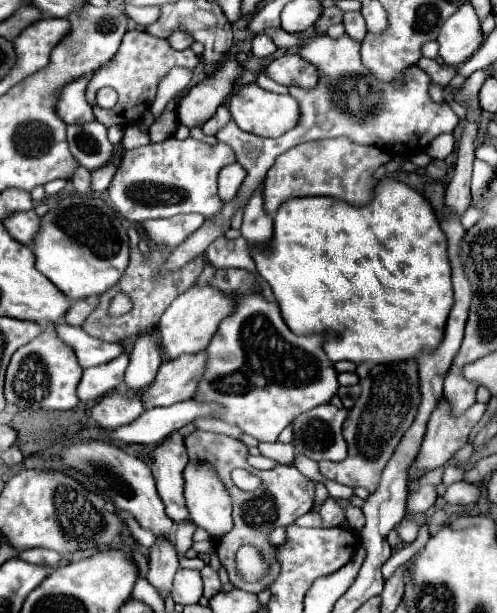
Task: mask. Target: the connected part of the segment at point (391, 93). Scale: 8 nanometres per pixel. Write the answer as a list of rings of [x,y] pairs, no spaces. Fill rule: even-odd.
[[[317,35],[309,43],[303,43],[299,47],[299,55],[307,61],[311,61],[319,71],[317,87],[303,89],[303,87],[289,87],[289,93],[293,97],[305,97],[305,103],[301,105],[301,119],[299,125],[279,139],[265,139],[257,137],[253,133],[245,133],[237,127],[237,123],[227,123],[221,131],[217,131],[217,139],[227,143],[237,157],[237,163],[241,163],[247,171],[247,177],[241,185],[241,193],[235,197],[233,203],[225,203],[221,217],[211,221],[207,219],[199,231],[195,231],[185,243],[181,243],[175,251],[171,251],[169,259],[159,267],[159,275],[167,275],[175,269],[181,269],[187,265],[193,257],[203,255],[207,245],[221,237],[231,223],[231,217],[239,205],[245,205],[251,193],[257,189],[261,179],[265,179],[269,167],[275,163],[275,157],[289,151],[295,145],[317,141],[317,139],[329,139],[329,137],[349,137],[359,145],[373,145],[379,149],[385,149],[389,153],[401,153],[403,157],[415,155],[415,151],[425,151],[429,143],[443,135],[453,133],[453,129],[459,123],[459,117],[453,113],[449,103],[435,103],[429,93],[429,77],[423,69],[417,65],[407,67],[403,73],[403,85],[393,83],[381,83],[377,77],[369,75],[365,65],[361,63],[359,55],[361,43],[353,41],[349,35],[343,35],[339,39],[331,39],[327,35]]]

